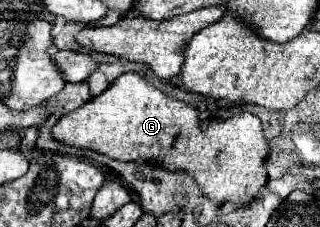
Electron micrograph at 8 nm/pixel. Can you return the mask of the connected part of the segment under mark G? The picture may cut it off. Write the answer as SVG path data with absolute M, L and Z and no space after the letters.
M126 72L116 82L112 82L100 96L88 100L78 110L64 114L60 118L60 122L54 126L54 136L56 136L56 140L60 140L64 144L96 150L106 156L118 158L118 160L142 158L142 160L158 162L166 170L188 170L190 176L194 176L196 182L200 184L200 190L214 202L220 202L220 204L234 202L236 206L250 202L254 198L254 194L268 180L264 162L270 154L270 144L264 136L260 118L250 112L242 112L242 114L236 114L226 120L214 120L214 122L210 122L208 128L202 128L202 120L198 114L200 114L200 110L196 106L192 106L190 102L178 100L178 98L168 96L162 90L154 88L142 72Z

